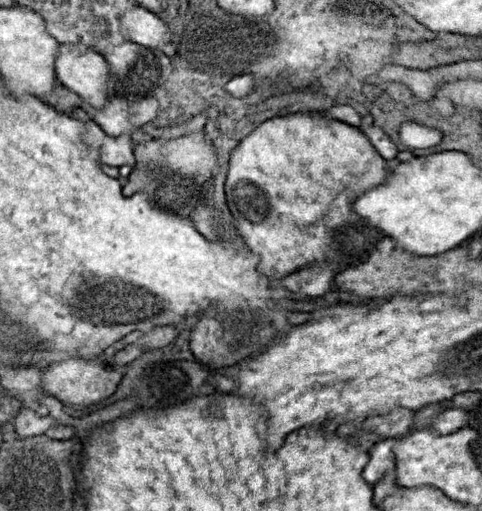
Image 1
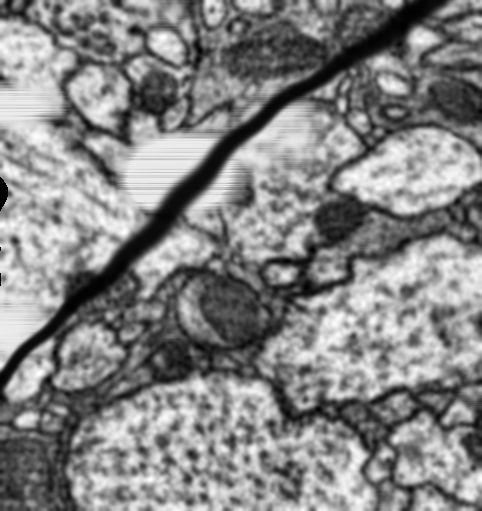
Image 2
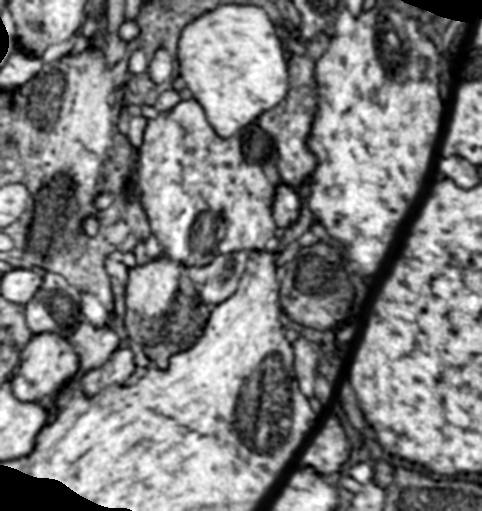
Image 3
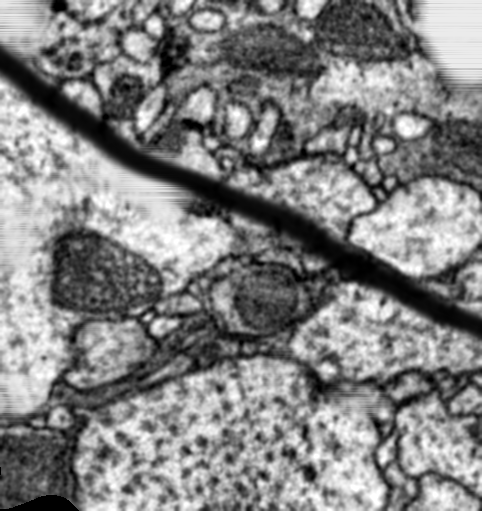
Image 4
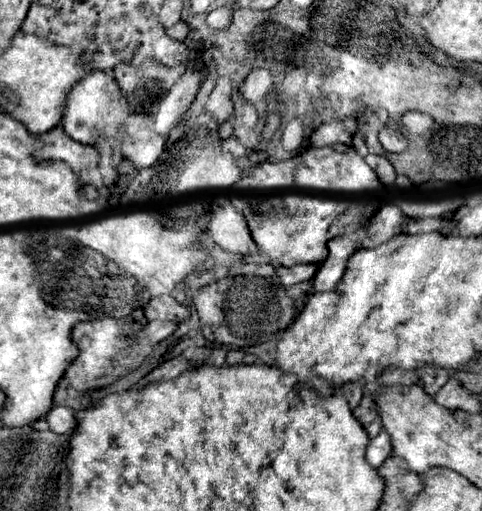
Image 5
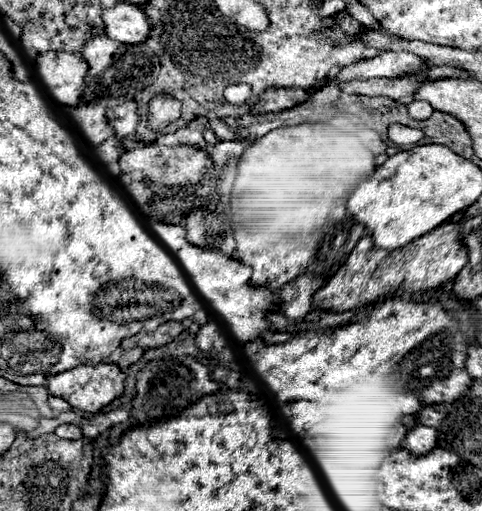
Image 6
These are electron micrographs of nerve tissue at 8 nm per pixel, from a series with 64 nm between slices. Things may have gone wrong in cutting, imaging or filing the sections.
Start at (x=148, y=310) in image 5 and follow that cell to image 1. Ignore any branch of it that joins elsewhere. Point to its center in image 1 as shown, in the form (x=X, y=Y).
(x=161, y=337)

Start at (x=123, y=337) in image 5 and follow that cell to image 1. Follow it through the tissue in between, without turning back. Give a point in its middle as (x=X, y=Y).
(x=78, y=382)

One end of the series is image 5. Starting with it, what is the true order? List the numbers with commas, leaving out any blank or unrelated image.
5, 4, 2, 3, 1, 6

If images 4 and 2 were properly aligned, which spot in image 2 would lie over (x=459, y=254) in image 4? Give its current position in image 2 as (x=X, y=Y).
(x=465, y=193)

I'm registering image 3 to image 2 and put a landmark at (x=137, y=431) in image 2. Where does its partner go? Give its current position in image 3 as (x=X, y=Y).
(x=396, y=399)

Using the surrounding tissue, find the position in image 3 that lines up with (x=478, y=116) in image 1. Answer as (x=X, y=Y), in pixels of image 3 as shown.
(x=153, y=6)

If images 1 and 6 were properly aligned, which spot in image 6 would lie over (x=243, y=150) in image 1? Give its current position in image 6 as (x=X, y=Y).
(x=250, y=159)

